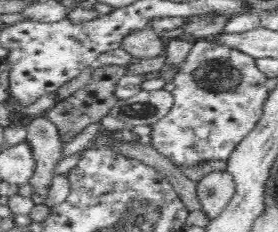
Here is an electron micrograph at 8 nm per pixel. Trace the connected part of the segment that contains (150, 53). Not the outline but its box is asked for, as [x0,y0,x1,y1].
[120,30,167,62]

